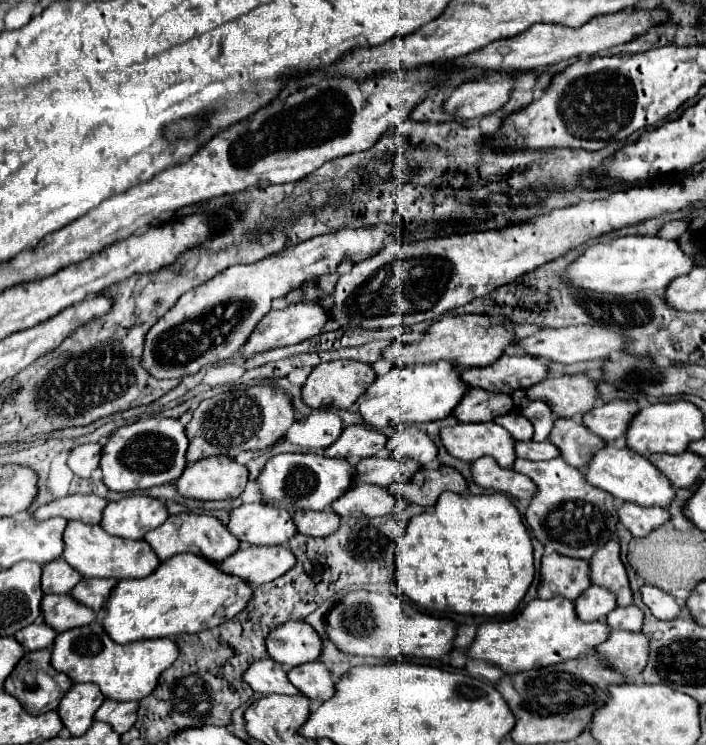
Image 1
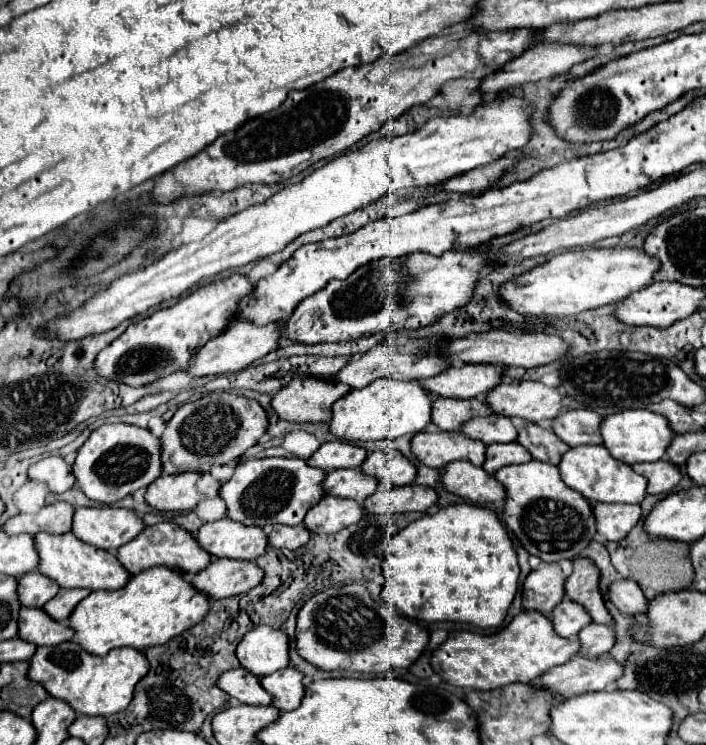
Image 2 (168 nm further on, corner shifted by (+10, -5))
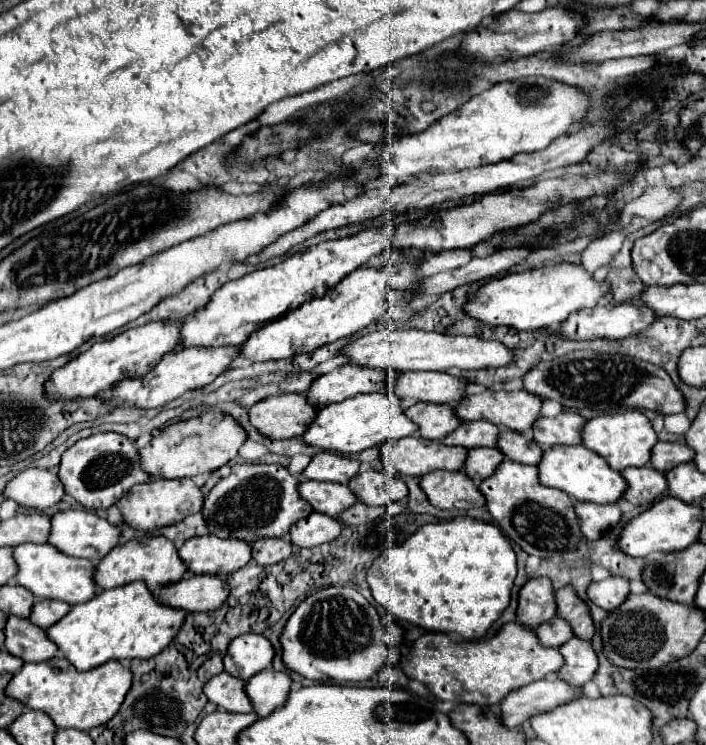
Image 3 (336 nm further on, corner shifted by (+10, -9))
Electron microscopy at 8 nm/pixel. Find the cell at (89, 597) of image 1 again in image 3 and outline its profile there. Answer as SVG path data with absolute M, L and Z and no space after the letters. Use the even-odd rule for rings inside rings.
M36 600L36 606L32 608L32 614L30 614L30 620L48 630L50 626L54 626L60 618L64 618L70 610L70 604L66 602L60 602L60 600Z

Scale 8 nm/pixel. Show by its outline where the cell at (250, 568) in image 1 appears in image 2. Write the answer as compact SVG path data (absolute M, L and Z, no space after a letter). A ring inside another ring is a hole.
M214 558L204 570L190 578L190 584L206 594L208 600L220 600L250 590L260 578L262 570L252 562Z

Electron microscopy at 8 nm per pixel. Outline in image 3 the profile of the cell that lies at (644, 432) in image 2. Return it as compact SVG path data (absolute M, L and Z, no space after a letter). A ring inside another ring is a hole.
M624 410L616 414L596 416L584 426L584 446L600 454L614 470L624 470L628 466L648 466L652 458L652 448L658 436L650 420L640 410Z

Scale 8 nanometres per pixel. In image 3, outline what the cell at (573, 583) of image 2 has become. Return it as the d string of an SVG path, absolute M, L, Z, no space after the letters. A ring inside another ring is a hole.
M572 586L560 588L556 592L556 602L558 602L558 616L572 626L574 634L582 640L592 640L596 626L590 616L588 604L576 594L576 590Z

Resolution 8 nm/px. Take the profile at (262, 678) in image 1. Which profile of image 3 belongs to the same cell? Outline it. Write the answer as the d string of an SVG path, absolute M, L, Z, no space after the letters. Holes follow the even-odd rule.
M228 672L212 676L206 686L204 694L210 702L216 706L228 710L228 712L252 712L252 700L246 694L246 682L240 678L230 676Z

